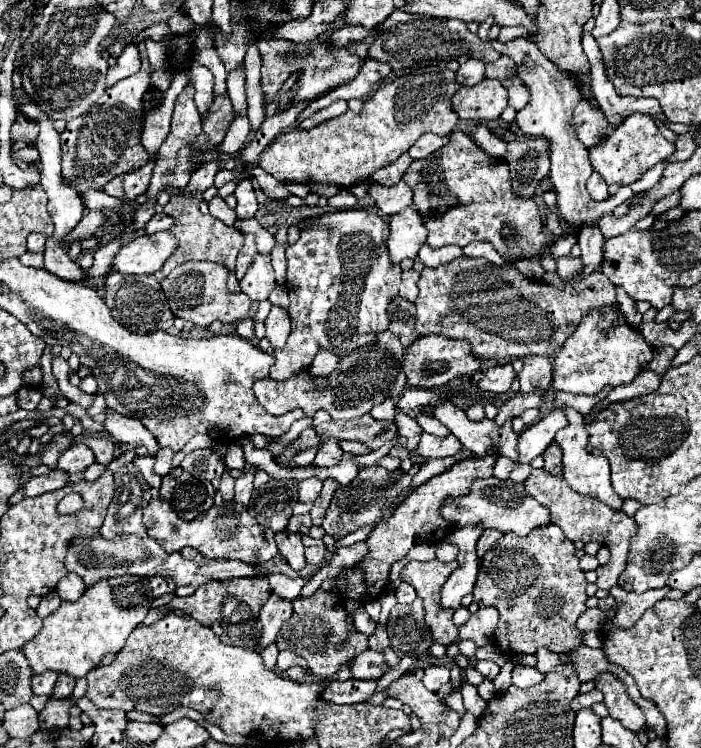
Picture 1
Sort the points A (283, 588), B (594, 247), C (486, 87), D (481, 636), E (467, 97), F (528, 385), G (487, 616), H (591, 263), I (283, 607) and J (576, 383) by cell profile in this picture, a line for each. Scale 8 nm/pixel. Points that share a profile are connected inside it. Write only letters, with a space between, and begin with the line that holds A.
A
B H
C E
D G
F
I
J

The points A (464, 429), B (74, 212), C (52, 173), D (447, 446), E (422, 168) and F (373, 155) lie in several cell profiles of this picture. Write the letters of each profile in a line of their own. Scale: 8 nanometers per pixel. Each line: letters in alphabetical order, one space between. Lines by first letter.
A
B C
D
E
F

